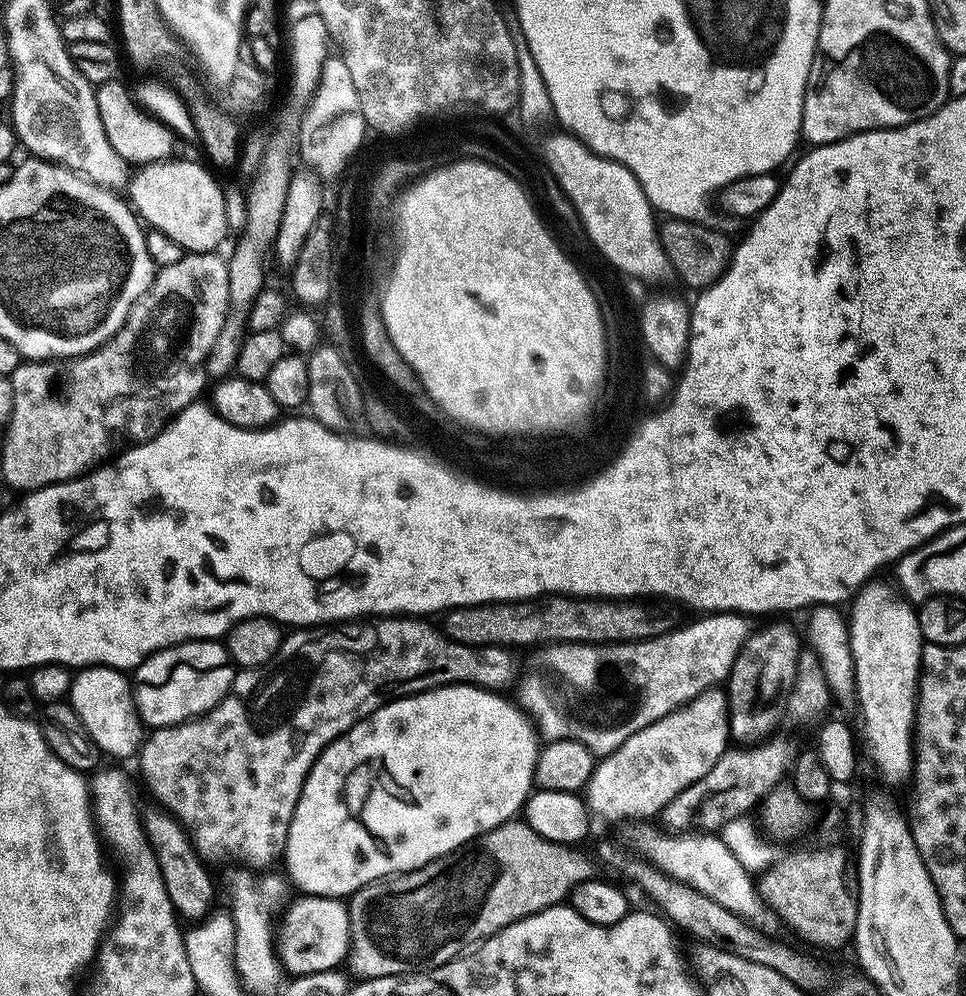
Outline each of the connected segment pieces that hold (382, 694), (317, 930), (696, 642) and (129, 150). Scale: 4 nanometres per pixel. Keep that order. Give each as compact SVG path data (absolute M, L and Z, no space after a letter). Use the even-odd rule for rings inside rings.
M372 618L367 622L344 622L339 626L317 626L293 631L292 636L289 635L280 643L278 654L274 654L270 662L266 662L260 668L245 668L237 671L228 695L215 708L205 712L203 716L196 717L195 720L186 720L183 724L149 731L138 753L140 768L144 771L144 780L148 783L149 790L161 800L157 801L187 828L188 835L196 845L196 851L207 854L207 852L220 852L223 848L237 848L244 856L272 856L275 852L277 855L288 837L290 822L294 818L294 810L302 794L304 778L322 754L324 747L333 744L344 732L350 731L357 720L365 720L367 716L374 714L374 710L381 708L386 701L396 700L399 696L412 696L415 692L425 692L431 688L441 688L444 684L472 684L476 688L508 690L504 688L510 687L512 683L513 687L517 683L521 672L515 651L499 646L471 648L449 640L443 631L436 629L435 632L428 623L429 621L424 618ZM268 718L270 718L270 728L274 728L274 732L266 736L262 734L254 736L254 730L264 728L262 724L266 724Z
M307 894L293 899L282 918L282 931L278 936L278 955L285 969L292 976L305 976L322 970L340 968L348 959L348 949L352 946L348 906L343 899L334 896L309 896Z
M717 612L701 615L696 618L693 624L688 624L685 628L676 628L673 632L672 629L665 630L660 636L653 636L650 640L634 640L615 644L562 644L557 642L541 651L544 653L540 656L540 665L528 677L525 675L519 681L520 697L518 697L518 703L534 719L539 735L545 741L573 740L574 742L582 742L582 746L586 746L597 757L609 756L614 750L618 750L618 746L622 746L622 742L626 742L626 738L630 738L630 734L638 734L638 730L666 718L666 714L670 714L675 708L681 708L684 704L689 704L698 694L723 685L727 681L742 646L752 637L754 625L751 623L753 624L753 621L747 615L738 612Z
M117 78L96 88L98 118L102 118L102 130L106 130L110 146L114 146L114 150L118 150L118 154L122 154L122 158L132 166L169 159L173 155L172 147L178 144L177 137L151 111L143 112L132 101L132 96L122 81L123 79Z

